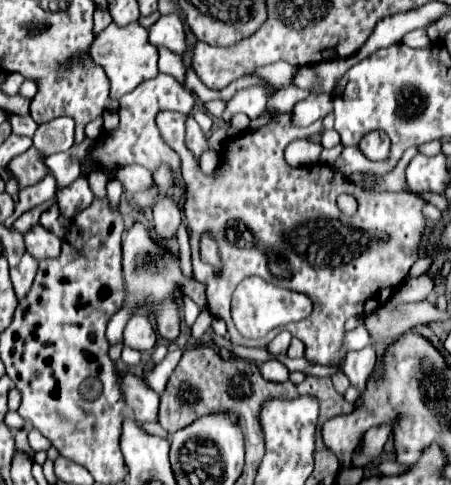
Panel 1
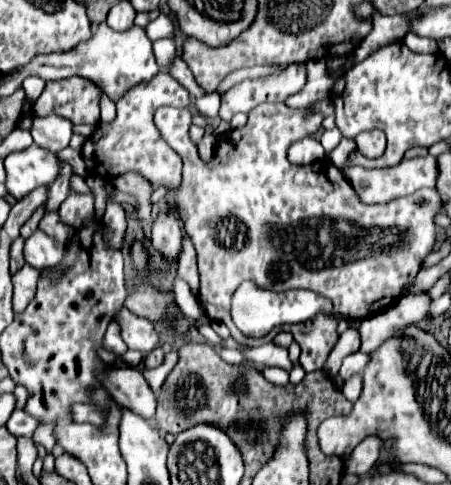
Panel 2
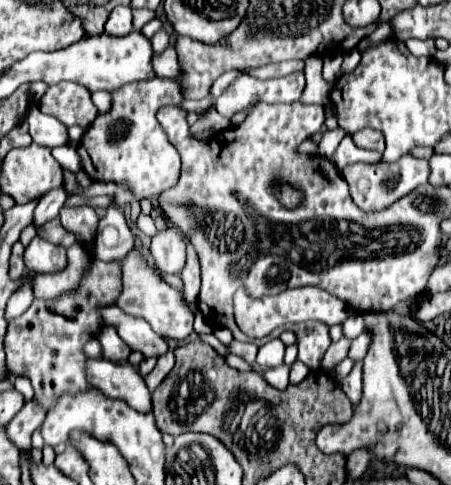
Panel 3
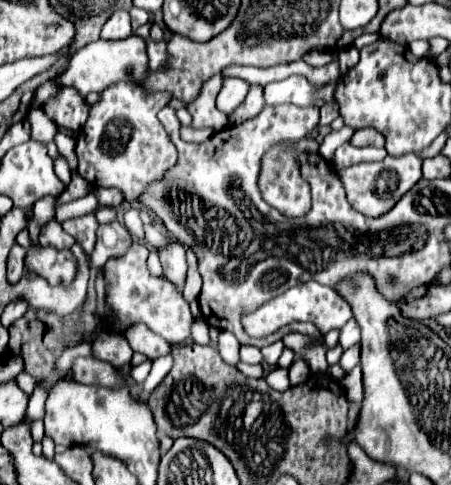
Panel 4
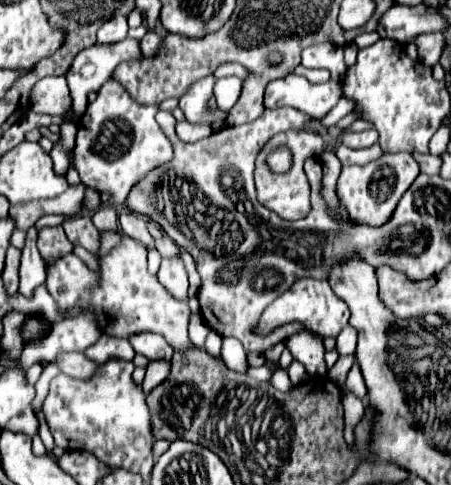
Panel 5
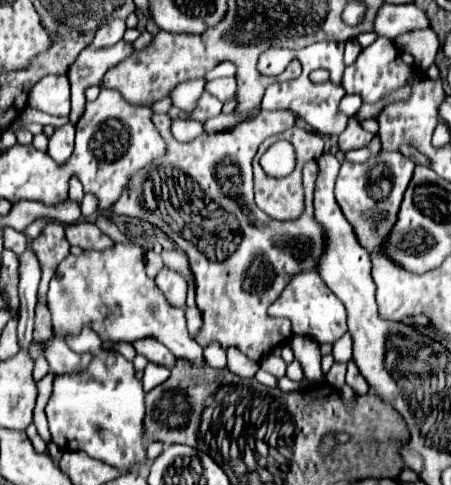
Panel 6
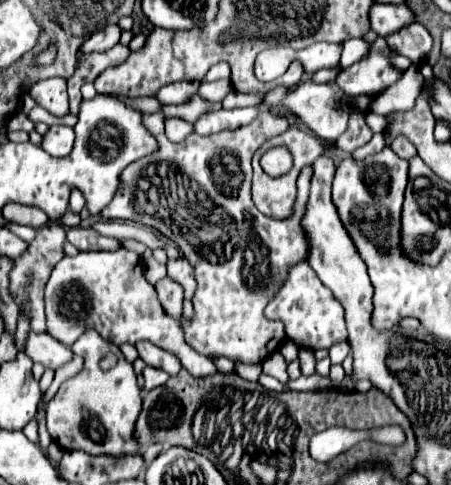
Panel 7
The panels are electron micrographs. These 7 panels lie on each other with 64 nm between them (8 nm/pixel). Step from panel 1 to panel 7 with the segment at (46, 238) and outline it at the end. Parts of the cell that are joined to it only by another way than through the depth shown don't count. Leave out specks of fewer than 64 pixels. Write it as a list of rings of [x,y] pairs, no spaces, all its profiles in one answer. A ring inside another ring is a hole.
[[[120,248],[116,252],[80,252],[74,258],[64,256],[50,274],[44,302],[46,332],[68,348],[72,348],[78,336],[86,330],[96,330],[104,340],[118,346],[126,342],[114,342],[114,338],[128,338],[128,344],[148,340],[178,356],[182,366],[196,378],[218,372],[210,358],[200,356],[184,342],[180,322],[164,314],[154,286],[144,278],[142,260],[132,250]]]

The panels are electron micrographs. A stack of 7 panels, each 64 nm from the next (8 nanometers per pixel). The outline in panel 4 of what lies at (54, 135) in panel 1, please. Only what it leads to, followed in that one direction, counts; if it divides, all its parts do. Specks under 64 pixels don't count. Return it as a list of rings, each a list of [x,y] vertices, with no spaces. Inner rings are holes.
[[[40,110],[40,118],[36,122],[32,122],[32,140],[48,144],[48,142],[52,142],[54,134],[56,134],[56,124]]]

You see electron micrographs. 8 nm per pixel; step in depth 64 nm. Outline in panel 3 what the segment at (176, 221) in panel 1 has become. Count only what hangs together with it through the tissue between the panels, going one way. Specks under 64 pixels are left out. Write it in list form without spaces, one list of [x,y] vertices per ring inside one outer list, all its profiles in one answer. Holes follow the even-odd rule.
[[[176,228],[160,230],[152,238],[150,252],[160,270],[166,274],[180,274],[186,264],[186,242]]]

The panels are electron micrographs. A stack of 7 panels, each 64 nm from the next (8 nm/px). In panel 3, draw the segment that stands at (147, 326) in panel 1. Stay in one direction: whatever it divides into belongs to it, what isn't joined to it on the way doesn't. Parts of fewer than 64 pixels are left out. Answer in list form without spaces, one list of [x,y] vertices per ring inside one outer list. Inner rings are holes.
[[[118,306],[100,308],[100,314],[106,324],[112,324],[118,330],[120,338],[130,346],[130,350],[142,352],[144,356],[156,356],[156,358],[168,352],[166,340],[160,338],[144,318],[128,316]]]

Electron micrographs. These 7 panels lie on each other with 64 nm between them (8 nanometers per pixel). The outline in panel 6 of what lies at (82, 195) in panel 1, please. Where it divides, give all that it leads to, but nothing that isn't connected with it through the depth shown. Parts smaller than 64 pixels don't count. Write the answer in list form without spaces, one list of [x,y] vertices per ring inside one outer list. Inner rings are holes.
[[[76,222],[66,226],[66,238],[72,246],[80,246],[82,250],[104,250],[112,248],[114,240],[106,236],[94,222]]]

